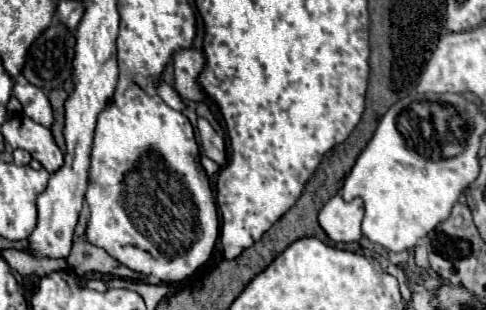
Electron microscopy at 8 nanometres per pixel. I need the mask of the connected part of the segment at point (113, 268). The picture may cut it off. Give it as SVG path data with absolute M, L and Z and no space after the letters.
M76 242L72 246L70 256L66 258L68 266L78 274L84 276L86 272L100 272L100 274L110 274L116 278L128 278L128 280L144 280L142 274L122 266L116 258L112 258L106 250L90 244L90 242Z

